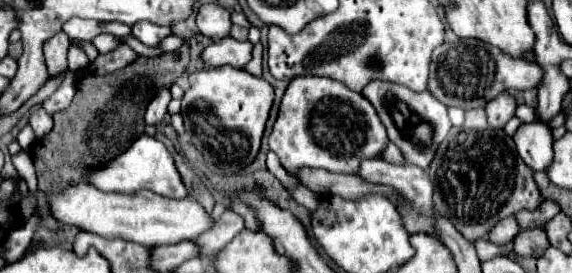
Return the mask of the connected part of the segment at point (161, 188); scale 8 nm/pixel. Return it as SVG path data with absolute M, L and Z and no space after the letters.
M142 134L134 142L134 146L130 146L130 150L126 150L126 154L120 154L118 158L114 158L114 162L108 162L100 170L88 172L86 180L92 186L98 186L100 190L118 192L118 194L134 194L134 192L146 188L146 190L154 190L156 194L170 196L170 198L188 198L190 196L188 188L184 186L184 182L176 170L174 158L168 152L168 148L148 134Z

